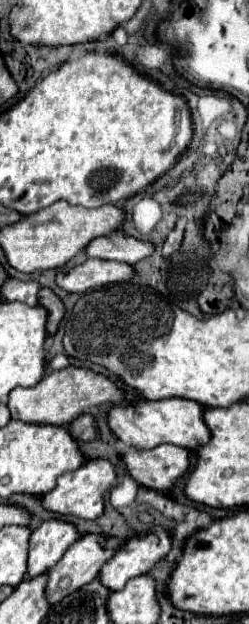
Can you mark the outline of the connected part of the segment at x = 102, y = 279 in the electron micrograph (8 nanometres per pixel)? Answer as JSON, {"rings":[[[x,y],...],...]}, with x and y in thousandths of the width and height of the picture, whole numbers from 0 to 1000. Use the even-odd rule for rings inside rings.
{"rings":[[[353,415],[345,421],[305,425],[265,438],[233,438],[225,454],[281,470],[337,470],[378,460],[522,450],[530,444],[538,444],[530,425],[474,418],[418,418],[418,415]]]}

